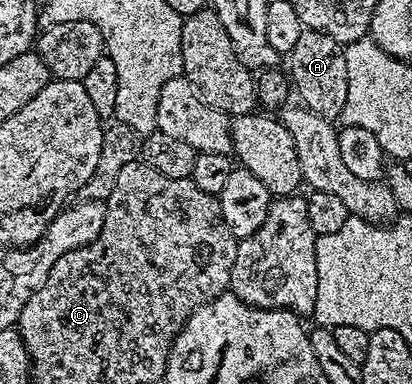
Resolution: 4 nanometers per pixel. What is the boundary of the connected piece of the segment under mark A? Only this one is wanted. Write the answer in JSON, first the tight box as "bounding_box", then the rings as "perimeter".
{"bounding_box":[286,28,347,120],"perimeter":[[[303,28],[286,63],[295,96],[300,97],[299,102],[318,116],[337,120],[347,100],[347,59],[343,46],[327,34]]]}

